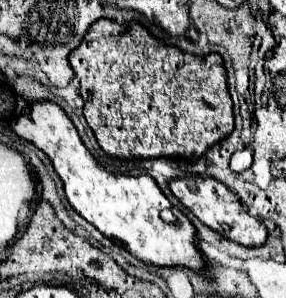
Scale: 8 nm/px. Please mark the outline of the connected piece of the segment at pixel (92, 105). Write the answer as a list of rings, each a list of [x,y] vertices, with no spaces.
[[[111,19],[95,21],[81,45],[69,55],[71,69],[81,83],[85,101],[83,115],[93,129],[99,147],[119,159],[183,159],[195,163],[209,147],[233,131],[233,103],[227,91],[227,77],[219,55],[195,57],[175,47],[159,45],[139,23],[117,25]]]

